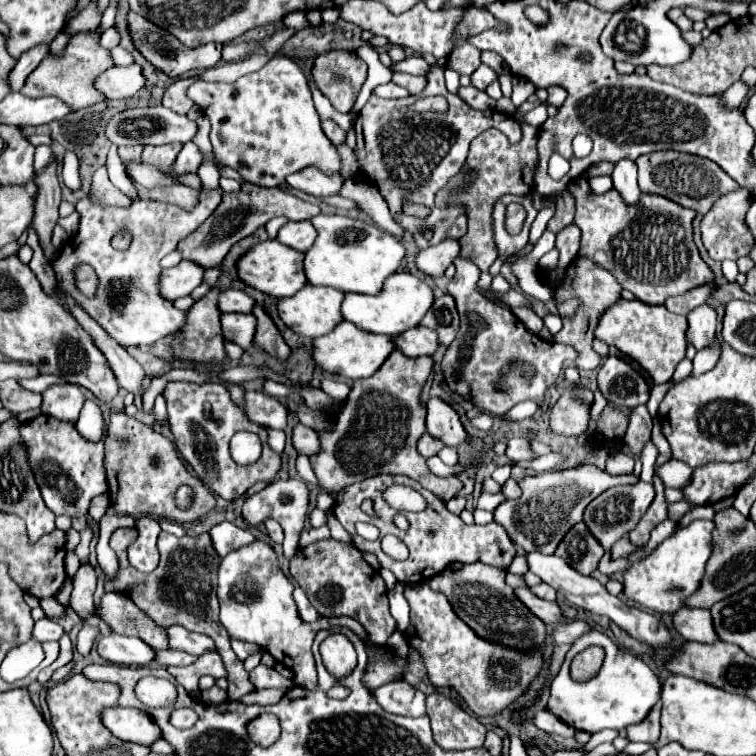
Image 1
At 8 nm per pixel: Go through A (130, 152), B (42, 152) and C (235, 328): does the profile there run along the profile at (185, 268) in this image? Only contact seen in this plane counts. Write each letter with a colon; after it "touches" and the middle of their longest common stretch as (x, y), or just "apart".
A: apart
B: apart
C: apart

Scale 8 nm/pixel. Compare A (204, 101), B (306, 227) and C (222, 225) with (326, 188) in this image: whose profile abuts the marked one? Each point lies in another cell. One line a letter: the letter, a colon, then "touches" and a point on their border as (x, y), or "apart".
A: touches (310, 166)
B: apart
C: touches (297, 192)

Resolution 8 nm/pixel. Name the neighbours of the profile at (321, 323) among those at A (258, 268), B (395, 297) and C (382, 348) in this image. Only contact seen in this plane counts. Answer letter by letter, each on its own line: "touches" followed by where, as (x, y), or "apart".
A: touches (293, 294)
B: touches (340, 306)
C: touches (329, 332)

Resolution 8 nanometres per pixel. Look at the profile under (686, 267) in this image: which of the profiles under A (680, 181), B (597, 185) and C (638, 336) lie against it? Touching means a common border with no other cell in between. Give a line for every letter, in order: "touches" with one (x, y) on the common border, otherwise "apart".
A: touches (670, 200)
B: touches (596, 195)
C: touches (648, 303)

